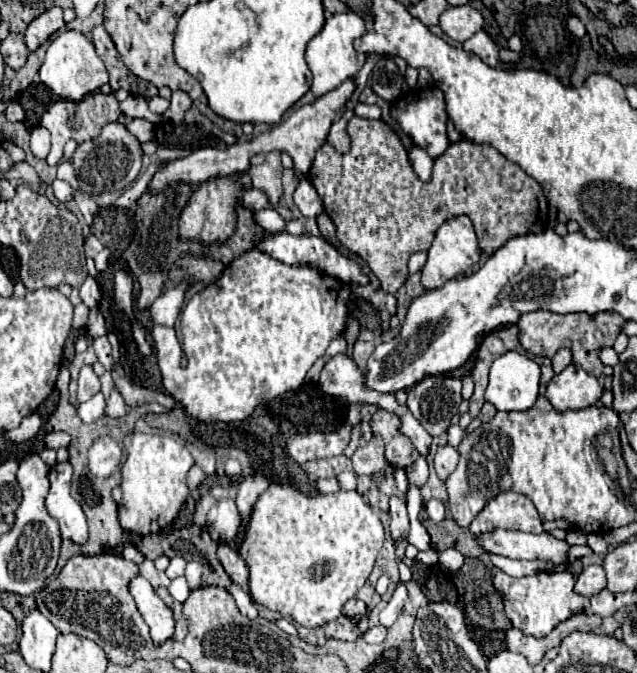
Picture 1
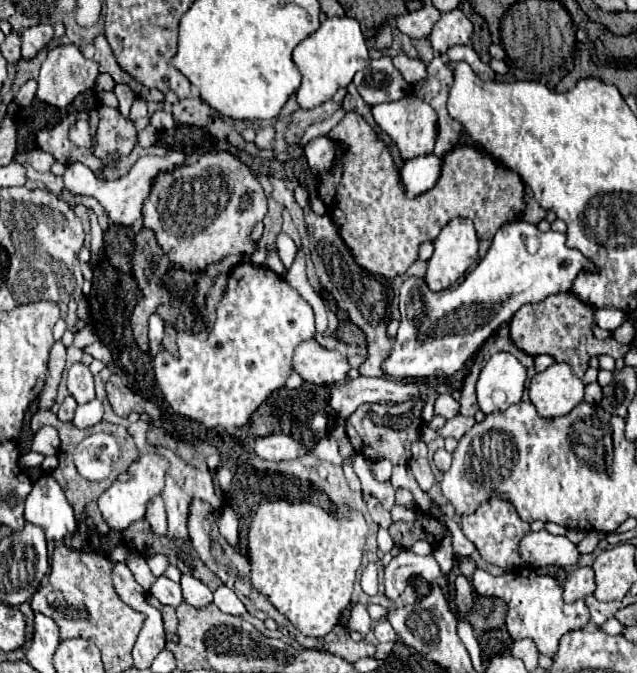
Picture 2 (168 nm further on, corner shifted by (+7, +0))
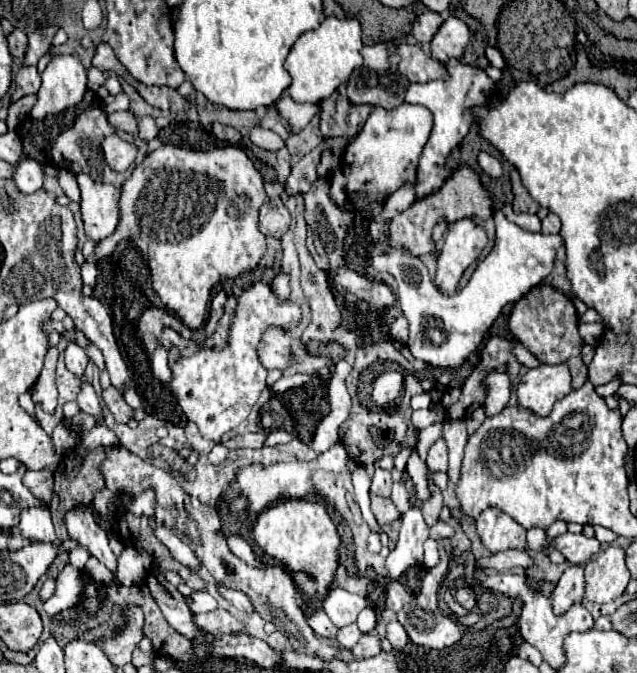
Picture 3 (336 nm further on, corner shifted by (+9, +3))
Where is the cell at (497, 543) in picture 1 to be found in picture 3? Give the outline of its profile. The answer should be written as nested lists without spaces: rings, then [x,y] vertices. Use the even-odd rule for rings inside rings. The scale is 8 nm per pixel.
[[[573,533],[559,535],[557,539],[553,539],[553,547],[559,549],[569,563],[577,563],[577,565],[585,563],[589,557],[601,551],[601,543],[595,537],[591,539],[585,537],[583,533],[581,535],[573,535]]]

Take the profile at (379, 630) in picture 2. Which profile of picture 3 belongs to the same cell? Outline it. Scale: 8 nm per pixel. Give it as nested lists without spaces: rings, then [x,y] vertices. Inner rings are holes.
[[[393,621],[387,625],[387,639],[395,649],[405,649],[405,645],[409,643],[409,635],[399,621]]]

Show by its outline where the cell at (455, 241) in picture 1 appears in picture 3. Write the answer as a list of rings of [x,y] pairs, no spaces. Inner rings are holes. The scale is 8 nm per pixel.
[[[459,219],[445,235],[445,245],[437,259],[435,285],[445,293],[455,293],[465,269],[477,261],[487,245],[485,231],[471,219]]]

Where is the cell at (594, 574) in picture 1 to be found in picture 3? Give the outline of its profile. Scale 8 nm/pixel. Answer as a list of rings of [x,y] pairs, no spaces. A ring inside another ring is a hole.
[[[571,565],[563,571],[559,583],[555,585],[551,593],[551,603],[553,603],[553,613],[563,615],[569,611],[573,603],[583,601],[583,591],[585,591],[585,579],[583,579],[583,567]]]

